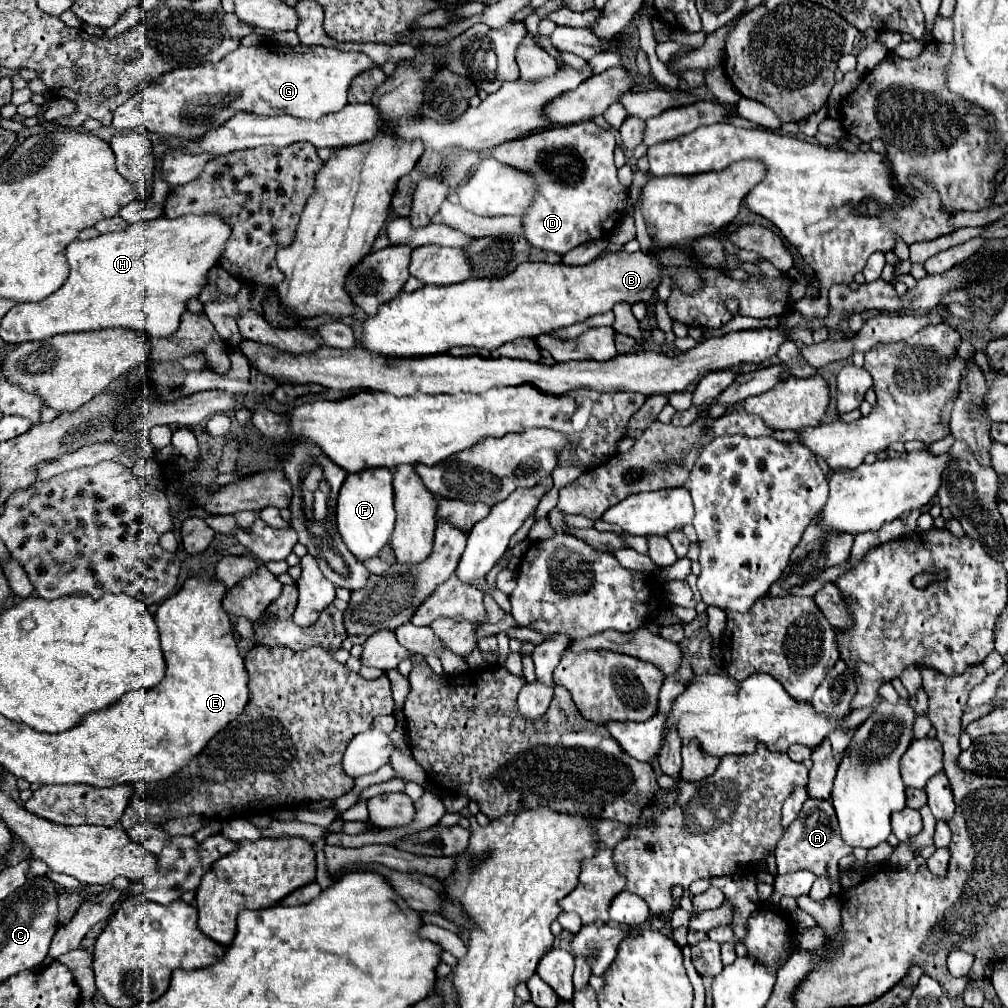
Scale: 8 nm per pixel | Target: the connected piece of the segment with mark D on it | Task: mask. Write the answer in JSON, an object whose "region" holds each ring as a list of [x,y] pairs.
{"region":[[[588,120],[534,132],[492,148],[490,154],[496,160],[532,174],[538,182],[538,194],[524,212],[524,232],[532,246],[566,254],[586,240],[612,232],[630,198],[616,176],[614,146],[614,134]]]}

